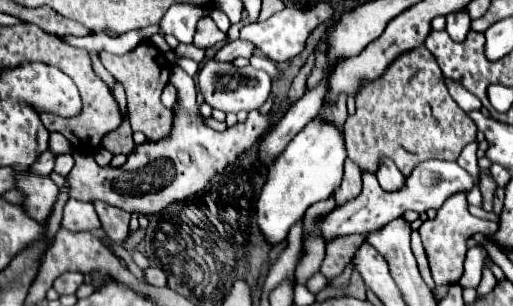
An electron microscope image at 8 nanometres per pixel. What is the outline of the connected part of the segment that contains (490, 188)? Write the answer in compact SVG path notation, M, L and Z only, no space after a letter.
M480 173L480 192L482 199L484 199L484 205L482 209L484 211L492 211L492 197L494 197L494 191L496 191L496 185L494 185L494 179L488 175L488 173Z

